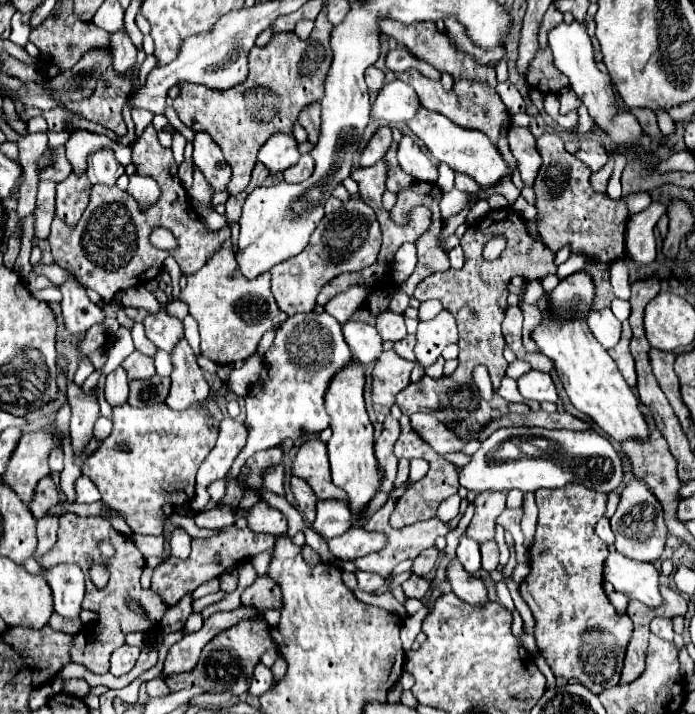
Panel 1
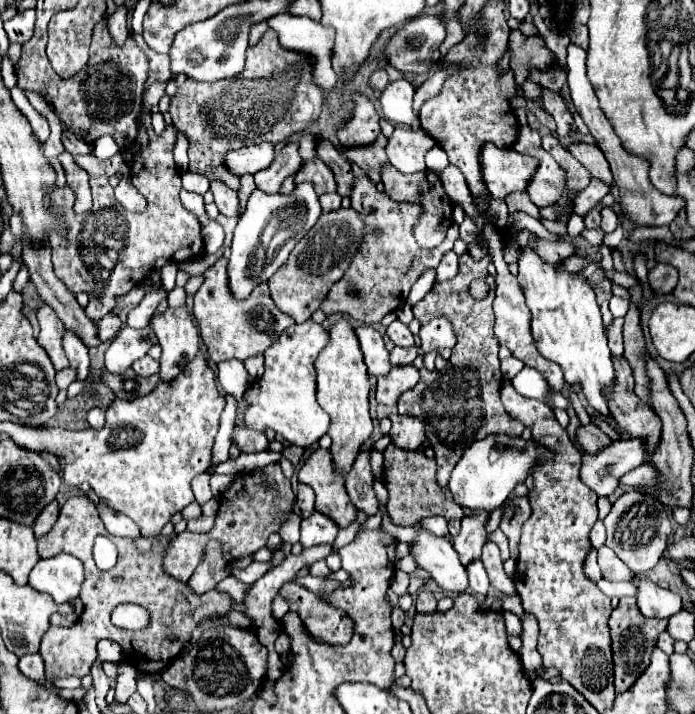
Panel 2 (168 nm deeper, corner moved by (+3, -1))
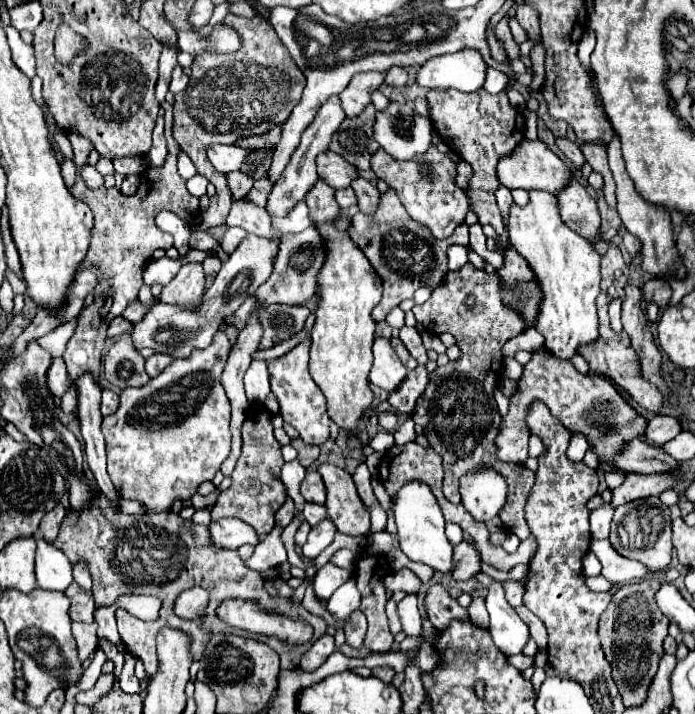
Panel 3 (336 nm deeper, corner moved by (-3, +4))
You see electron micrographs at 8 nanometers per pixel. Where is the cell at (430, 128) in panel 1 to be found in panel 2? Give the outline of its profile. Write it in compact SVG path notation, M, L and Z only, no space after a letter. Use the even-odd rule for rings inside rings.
M489 142L481 146L479 164L489 196L499 200L515 190L525 190L531 172L535 172L535 158L519 156L511 148L497 148Z

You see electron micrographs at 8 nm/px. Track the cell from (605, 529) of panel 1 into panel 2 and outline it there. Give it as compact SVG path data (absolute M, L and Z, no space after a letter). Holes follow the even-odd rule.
M597 520L595 526L591 528L591 544L593 544L595 548L601 548L601 546L605 544L606 537L605 524L603 524L601 520Z

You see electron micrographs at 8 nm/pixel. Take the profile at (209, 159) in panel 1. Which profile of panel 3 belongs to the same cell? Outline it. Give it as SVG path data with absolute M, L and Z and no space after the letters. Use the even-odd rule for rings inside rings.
M245 199L233 201L225 225L241 227L247 233L267 237L267 239L275 239L281 235L279 231L273 231L273 223L271 223L271 217L267 215L267 211L261 207L253 207L253 203L249 205Z

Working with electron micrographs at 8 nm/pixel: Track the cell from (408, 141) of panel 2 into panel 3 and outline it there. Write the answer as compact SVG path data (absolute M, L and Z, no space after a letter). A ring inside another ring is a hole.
M391 101L385 111L375 113L375 125L373 125L373 137L395 159L413 159L415 155L421 155L431 145L431 119L421 117L411 105Z

